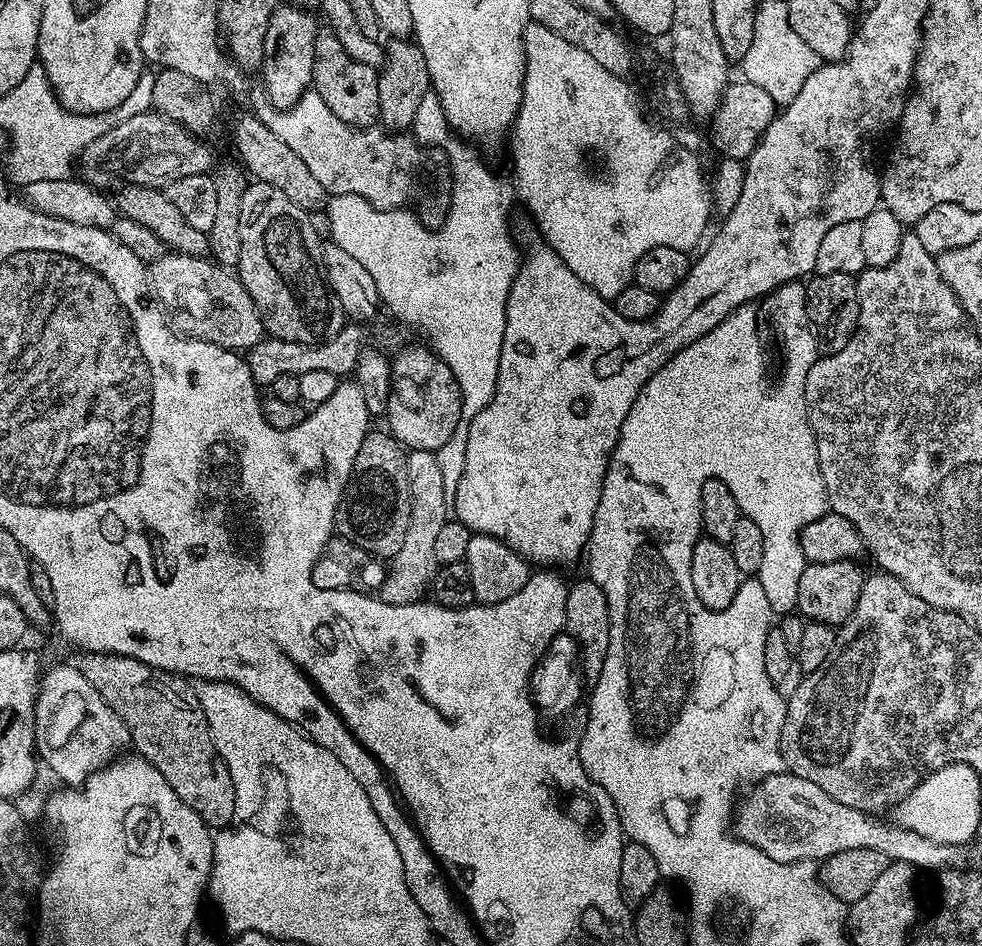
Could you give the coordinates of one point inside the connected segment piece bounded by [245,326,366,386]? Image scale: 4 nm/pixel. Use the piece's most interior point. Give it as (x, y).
(271, 359)

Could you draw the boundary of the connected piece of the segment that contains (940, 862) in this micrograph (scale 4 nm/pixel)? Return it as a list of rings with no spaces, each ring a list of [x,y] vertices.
[[[776,772],[755,781],[749,788],[752,789],[739,797],[734,808],[734,835],[762,850],[766,858],[774,858],[774,862],[823,862],[842,850],[866,848],[886,854],[889,861],[906,862],[917,870],[950,870],[959,865],[956,863],[960,860],[961,849],[957,845],[922,838],[922,834],[901,828],[894,822],[883,824],[880,818],[830,798],[826,790],[806,778],[798,778],[793,772]]]

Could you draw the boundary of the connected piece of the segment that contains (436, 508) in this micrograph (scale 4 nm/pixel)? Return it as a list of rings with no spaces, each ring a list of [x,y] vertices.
[[[409,451],[406,455],[406,478],[410,498],[410,526],[406,530],[406,542],[396,556],[391,557],[392,569],[378,591],[379,599],[387,604],[414,604],[425,599],[431,582],[436,577],[437,562],[434,542],[438,530],[450,519],[450,502],[442,483],[435,451]]]

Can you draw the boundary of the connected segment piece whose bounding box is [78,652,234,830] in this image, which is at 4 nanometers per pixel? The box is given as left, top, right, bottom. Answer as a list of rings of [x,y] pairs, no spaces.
[[[93,652],[85,657],[84,661],[79,661],[80,671],[88,679],[90,686],[94,686],[94,690],[102,694],[112,713],[128,728],[131,745],[135,745],[140,751],[137,753],[143,759],[149,760],[163,774],[166,782],[170,782],[170,786],[178,794],[178,798],[182,798],[182,802],[186,802],[190,810],[197,812],[209,828],[213,830],[227,828],[234,818],[232,788],[224,768],[212,754],[208,730],[204,724],[204,717],[201,716],[202,709],[195,687],[183,676],[173,675],[169,678],[162,674],[159,668],[152,668],[149,664],[143,664],[129,656]]]

